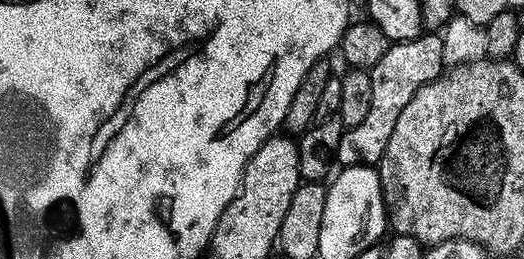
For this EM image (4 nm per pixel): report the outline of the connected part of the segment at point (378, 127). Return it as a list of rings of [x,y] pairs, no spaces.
[[[424,34],[409,42],[392,43],[385,50],[381,62],[370,68],[373,82],[373,98],[361,126],[353,126],[344,131],[340,144],[337,145],[336,161],[344,168],[353,166],[378,165],[385,154],[385,146],[389,146],[389,138],[397,126],[397,118],[401,118],[401,110],[409,106],[409,98],[421,90],[429,82],[438,80],[444,75],[445,65],[441,54],[442,35]]]

